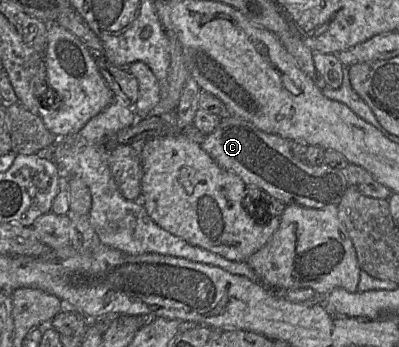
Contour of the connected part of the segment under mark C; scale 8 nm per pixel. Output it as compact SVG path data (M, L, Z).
M236 116L222 118L216 129L199 143L220 167L238 175L247 186L258 187L285 205L296 204L315 209L338 207L349 187L342 170L325 163L308 165L294 157L291 141L266 133Z

